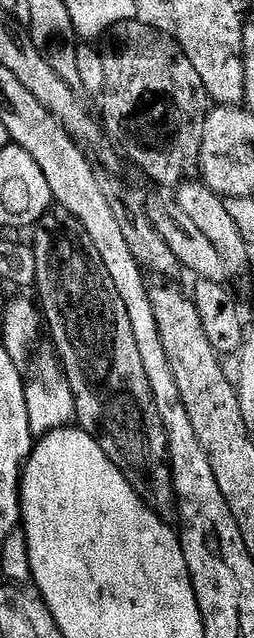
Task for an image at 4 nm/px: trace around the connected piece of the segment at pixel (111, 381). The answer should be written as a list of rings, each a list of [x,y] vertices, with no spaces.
[[[60,207],[50,208],[49,212],[41,218],[39,229],[42,229],[49,237],[32,238],[31,241],[33,247],[33,263],[35,266],[35,294],[37,293],[38,297],[36,297],[36,300],[39,302],[40,312],[43,314],[47,333],[53,336],[53,345],[57,348],[55,350],[55,356],[61,362],[62,369],[65,370],[65,378],[69,380],[73,397],[77,401],[76,424],[97,440],[99,447],[103,447],[103,451],[111,459],[111,463],[115,463],[123,471],[127,484],[143,498],[149,508],[158,511],[166,511],[165,509],[172,510],[175,505],[175,498],[173,495],[173,468],[169,466],[167,431],[163,427],[163,419],[159,419],[159,411],[155,407],[155,399],[151,395],[151,383],[147,383],[147,371],[143,371],[143,358],[139,356],[139,347],[135,343],[135,335],[131,335],[131,315],[127,315],[127,307],[123,303],[123,299],[119,295],[115,283],[107,275],[107,271],[103,267],[103,263],[99,259],[99,255],[95,251],[91,239],[85,234],[83,227],[79,223],[79,219],[75,219],[75,215],[71,215],[66,209]]]

